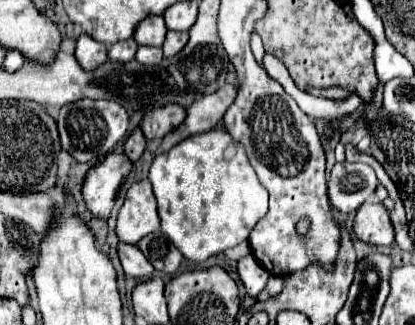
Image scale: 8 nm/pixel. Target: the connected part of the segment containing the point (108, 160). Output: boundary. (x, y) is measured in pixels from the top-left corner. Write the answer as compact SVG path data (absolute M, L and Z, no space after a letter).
M111 152L101 162L91 166L83 182L83 198L93 216L109 218L117 190L129 172L131 160L119 152Z

